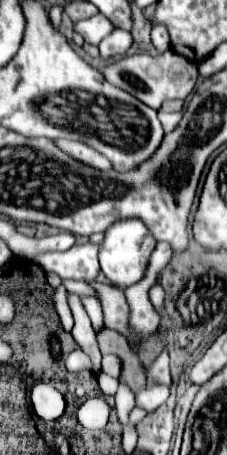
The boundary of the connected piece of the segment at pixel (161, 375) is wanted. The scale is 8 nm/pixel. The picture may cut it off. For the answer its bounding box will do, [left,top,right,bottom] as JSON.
[147,351,171,387]

